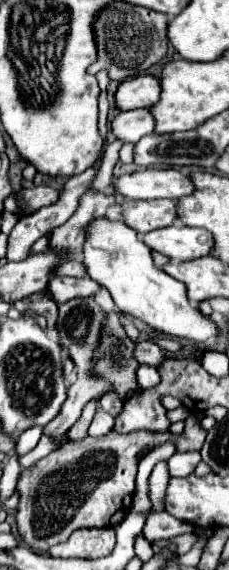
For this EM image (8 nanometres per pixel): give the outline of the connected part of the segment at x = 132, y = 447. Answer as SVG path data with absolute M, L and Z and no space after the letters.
M190 414L186 418L186 430L182 434L172 432L150 432L150 430L136 430L128 434L116 434L110 432L102 438L84 438L84 440L68 440L64 446L48 454L46 458L38 460L30 468L22 468L16 492L20 496L18 512L16 512L16 528L20 538L38 552L48 552L52 546L62 544L70 538L72 532L80 528L106 528L116 526L122 522L122 518L132 508L132 492L134 492L134 480L136 480L136 466L140 460L140 454L146 450L152 450L160 446L162 442L172 442L178 450L200 450L206 438L206 430L202 428L200 420Z

